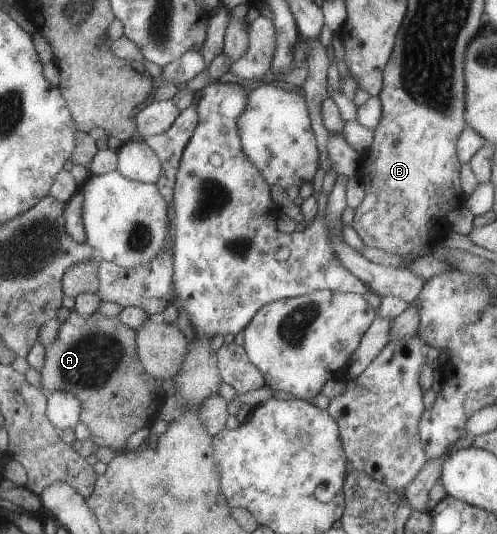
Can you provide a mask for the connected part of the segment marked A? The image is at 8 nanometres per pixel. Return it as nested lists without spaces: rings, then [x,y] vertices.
[[[69,310],[69,315],[67,315],[67,320],[59,323],[59,328],[57,329],[57,337],[53,339],[47,347],[44,348],[44,361],[43,367],[39,369],[40,382],[39,385],[41,389],[45,391],[63,391],[65,393],[71,393],[73,397],[77,397],[77,401],[81,405],[81,411],[79,411],[79,422],[83,423],[87,429],[89,429],[89,435],[91,435],[90,440],[97,446],[109,447],[113,449],[116,453],[124,452],[125,441],[127,437],[133,434],[138,429],[143,427],[151,427],[157,417],[157,409],[162,405],[165,396],[161,390],[162,381],[157,378],[151,378],[147,373],[144,373],[143,367],[140,366],[140,361],[138,359],[138,354],[136,351],[135,333],[133,330],[128,329],[125,325],[122,325],[116,317],[106,317],[101,315],[99,312],[94,312],[92,315],[79,315],[74,310]]]

